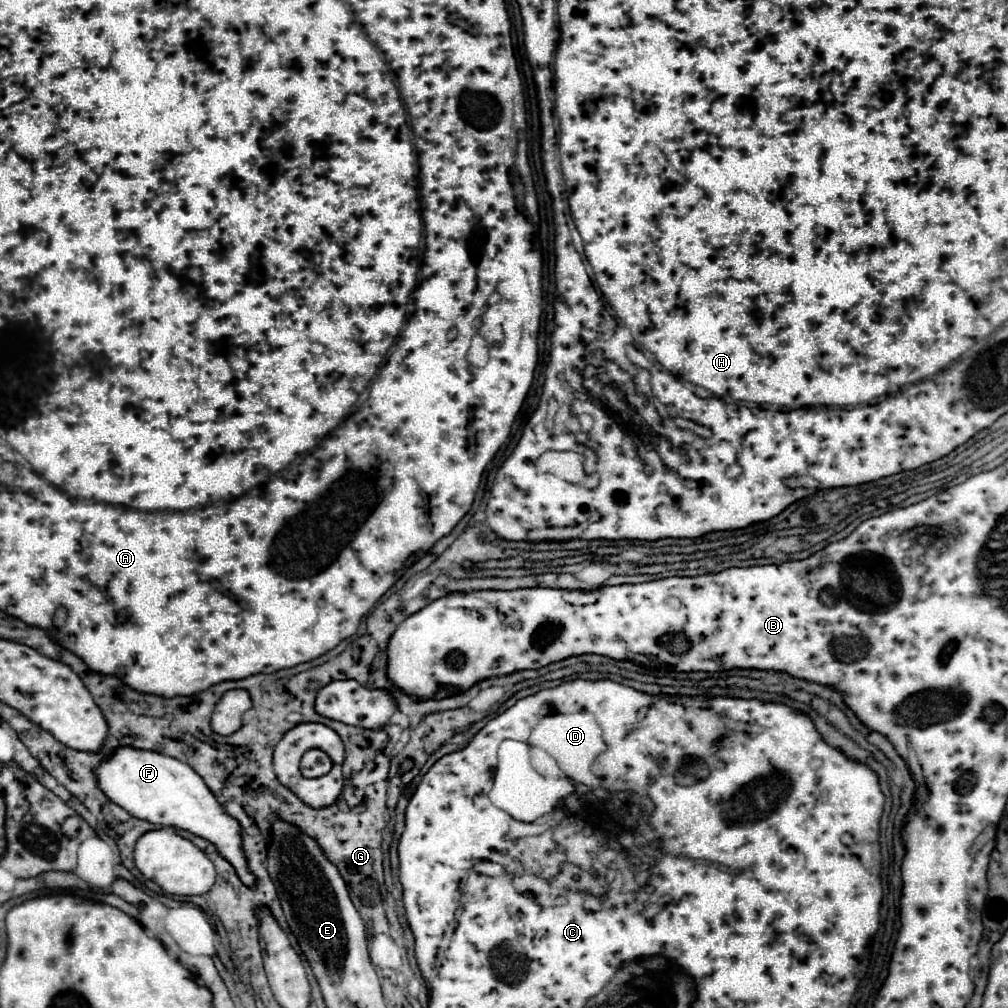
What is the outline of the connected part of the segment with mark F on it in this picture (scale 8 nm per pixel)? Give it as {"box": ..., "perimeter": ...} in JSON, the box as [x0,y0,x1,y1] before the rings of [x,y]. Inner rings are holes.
{"box":[95,745,255,885],"perimeter":[[[123,745],[97,765],[95,779],[99,789],[113,803],[123,807],[133,817],[157,823],[161,827],[187,829],[189,833],[211,841],[217,851],[237,869],[241,881],[245,885],[253,885],[255,879],[245,865],[245,855],[241,849],[239,823],[225,813],[205,781],[187,763],[157,751],[137,751]]]}

